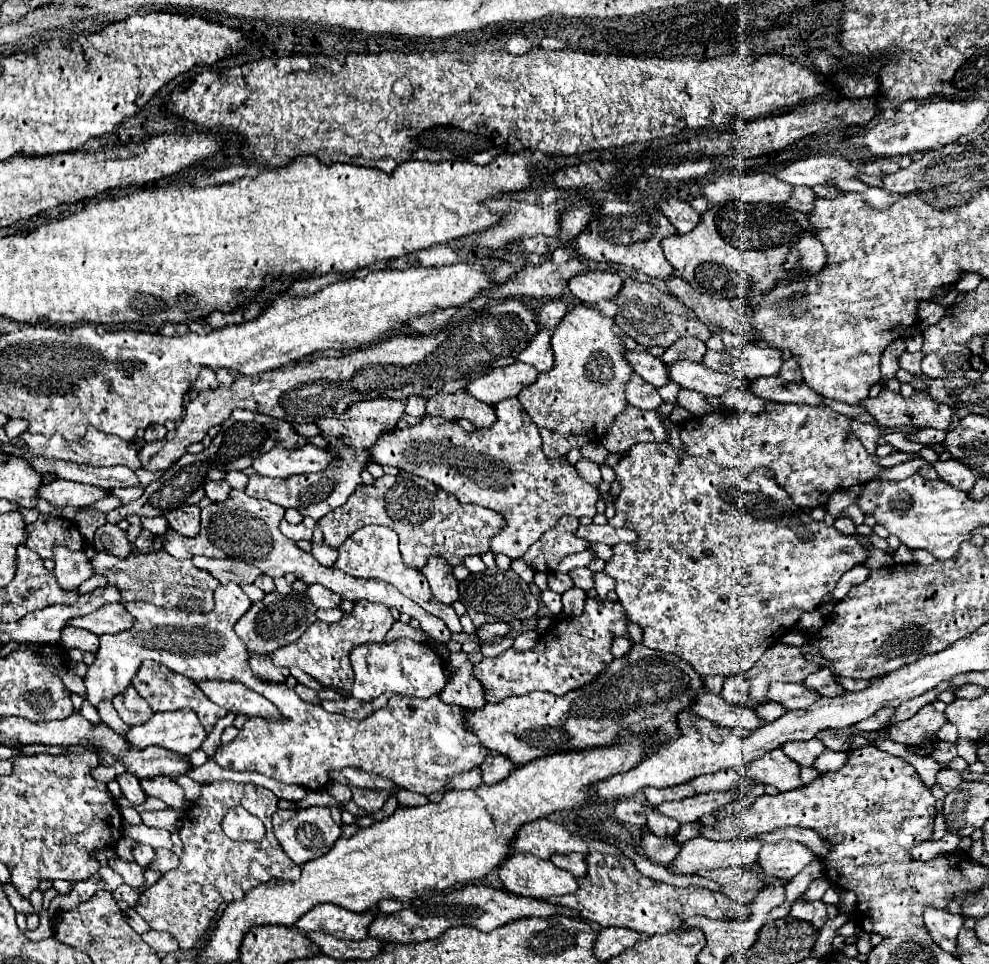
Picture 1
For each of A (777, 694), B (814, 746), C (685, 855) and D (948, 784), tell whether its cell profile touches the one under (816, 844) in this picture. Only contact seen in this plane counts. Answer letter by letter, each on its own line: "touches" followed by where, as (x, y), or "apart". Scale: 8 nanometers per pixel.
A: apart
B: apart
C: touches (758, 840)
D: apart

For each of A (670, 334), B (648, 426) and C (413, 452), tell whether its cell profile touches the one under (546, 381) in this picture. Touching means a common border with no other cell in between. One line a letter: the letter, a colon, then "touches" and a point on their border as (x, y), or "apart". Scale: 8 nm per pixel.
A: touches (615, 326)
B: touches (611, 422)
C: touches (538, 431)

